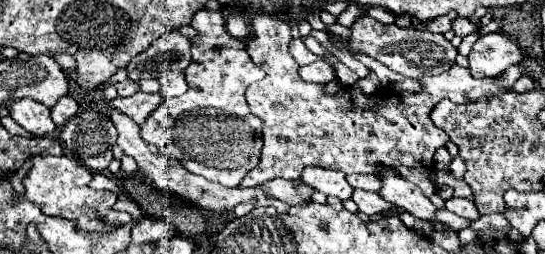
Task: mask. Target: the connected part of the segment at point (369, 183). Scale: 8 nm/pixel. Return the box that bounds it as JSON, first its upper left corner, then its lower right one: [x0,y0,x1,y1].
[346,174,382,192]

